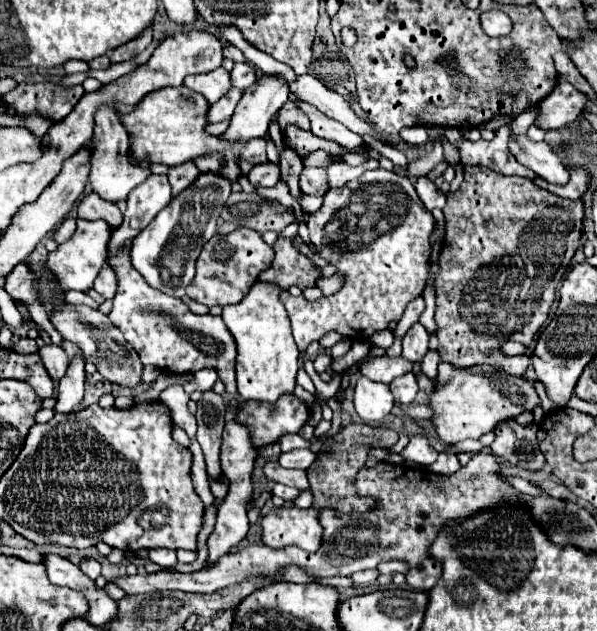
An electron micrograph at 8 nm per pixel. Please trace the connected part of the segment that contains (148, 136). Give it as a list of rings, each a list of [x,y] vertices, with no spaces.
[[[185,85],[173,87],[173,89],[167,87],[147,95],[133,113],[121,117],[121,123],[125,123],[131,135],[131,147],[133,147],[135,159],[149,155],[151,163],[181,165],[189,159],[203,157],[211,151],[229,149],[231,147],[229,141],[219,139],[217,135],[209,135],[205,131],[207,109],[209,109],[207,99]]]

